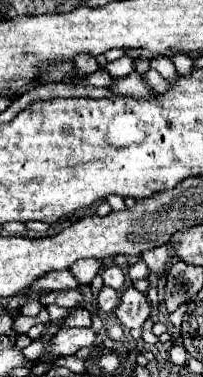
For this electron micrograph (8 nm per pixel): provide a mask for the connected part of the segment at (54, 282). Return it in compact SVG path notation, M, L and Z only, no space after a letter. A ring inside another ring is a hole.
M49 271L47 275L39 277L33 285L29 285L29 291L61 291L61 289L75 289L77 279L69 271Z

